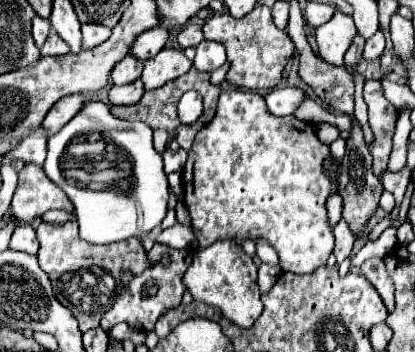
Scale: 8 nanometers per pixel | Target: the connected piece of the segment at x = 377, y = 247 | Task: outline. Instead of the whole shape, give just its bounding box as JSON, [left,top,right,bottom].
[351,228,397,266]

